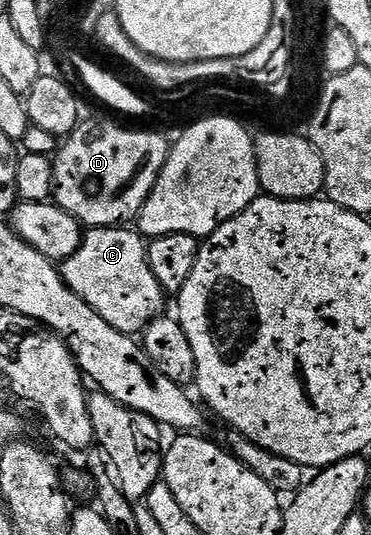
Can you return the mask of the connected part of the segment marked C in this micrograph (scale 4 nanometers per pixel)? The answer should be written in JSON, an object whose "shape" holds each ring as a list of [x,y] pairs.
{"shape":[[[126,226],[90,228],[83,235],[76,254],[61,261],[60,271],[65,284],[88,302],[108,326],[127,334],[138,334],[163,315],[165,308],[162,307],[168,296],[152,272],[147,241],[137,231],[128,229]]]}

